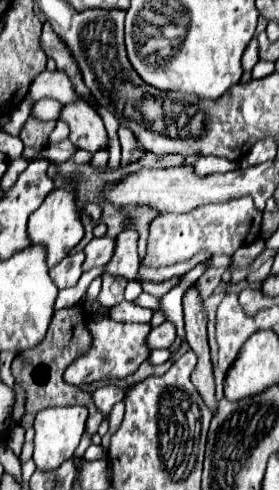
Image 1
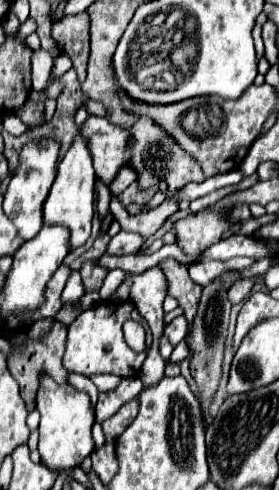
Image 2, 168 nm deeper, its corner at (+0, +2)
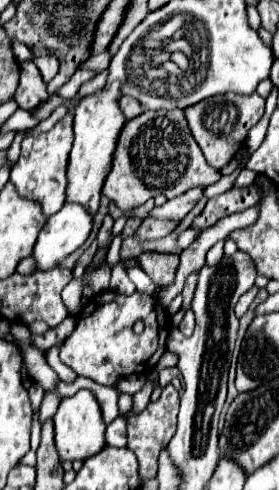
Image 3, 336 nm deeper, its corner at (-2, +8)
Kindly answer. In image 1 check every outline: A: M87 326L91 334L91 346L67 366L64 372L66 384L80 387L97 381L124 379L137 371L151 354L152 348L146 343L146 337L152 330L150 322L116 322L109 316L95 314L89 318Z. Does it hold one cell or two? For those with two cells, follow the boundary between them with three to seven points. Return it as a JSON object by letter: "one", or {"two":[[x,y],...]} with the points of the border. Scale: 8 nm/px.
{"A":"one"}

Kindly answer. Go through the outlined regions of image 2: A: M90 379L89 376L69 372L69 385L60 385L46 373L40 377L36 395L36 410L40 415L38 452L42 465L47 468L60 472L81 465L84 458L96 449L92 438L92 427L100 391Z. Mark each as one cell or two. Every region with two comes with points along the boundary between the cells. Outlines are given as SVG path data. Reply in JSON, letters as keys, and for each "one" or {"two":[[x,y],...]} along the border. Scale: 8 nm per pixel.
{"A":{"two":[[69,385],[83,391],[89,397],[90,407],[93,412]]}}

